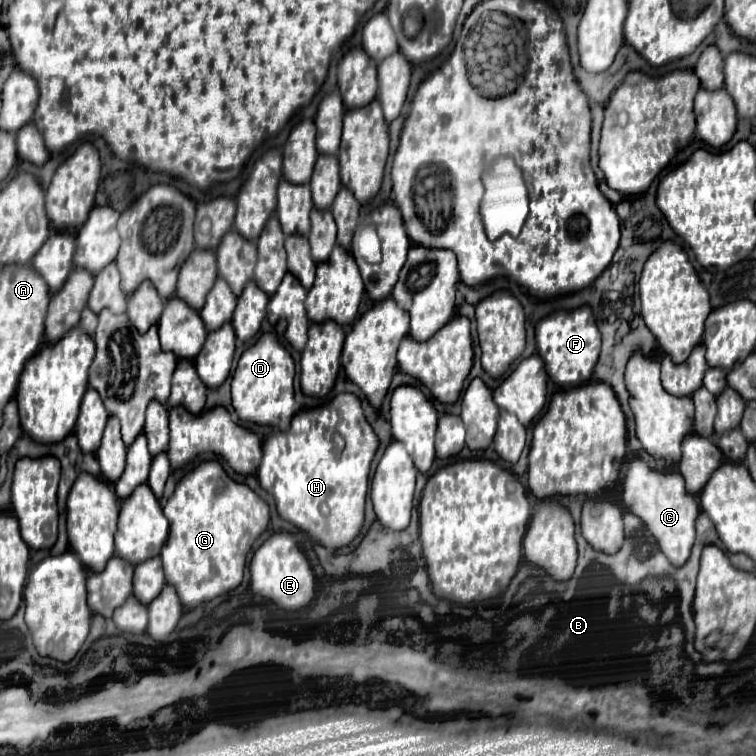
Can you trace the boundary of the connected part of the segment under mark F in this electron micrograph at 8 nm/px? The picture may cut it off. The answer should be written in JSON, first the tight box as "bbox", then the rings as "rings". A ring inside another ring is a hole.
{"bbox":[536,305,600,387],"rings":[[[590,305],[574,311],[554,311],[536,323],[536,351],[546,363],[550,379],[562,387],[584,385],[592,379],[600,355],[600,331]]]}

